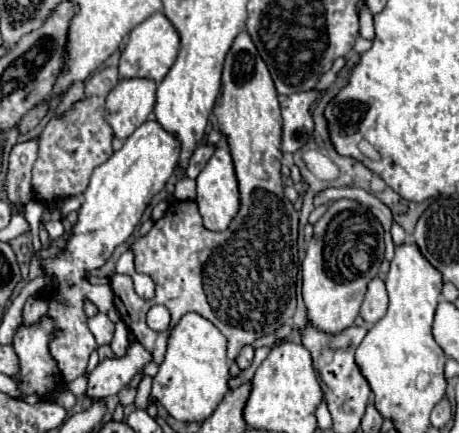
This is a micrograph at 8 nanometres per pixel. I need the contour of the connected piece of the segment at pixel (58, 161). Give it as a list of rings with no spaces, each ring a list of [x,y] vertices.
[[[101,68],[85,82],[87,98],[77,102],[61,118],[51,118],[39,138],[39,154],[33,166],[33,190],[39,200],[57,200],[85,192],[91,172],[113,154],[113,128],[105,120],[105,98],[117,86],[117,68]]]

